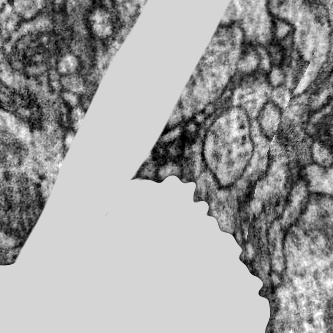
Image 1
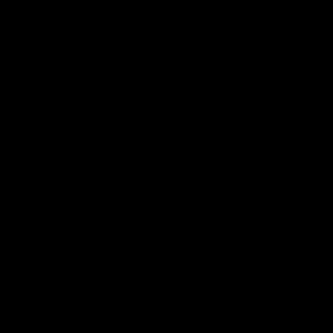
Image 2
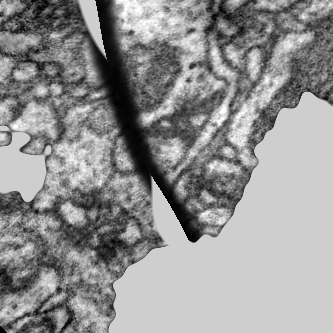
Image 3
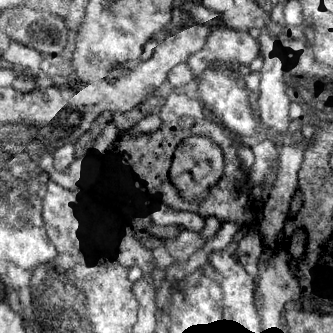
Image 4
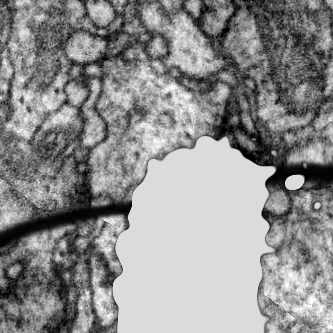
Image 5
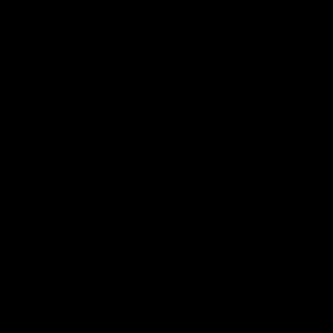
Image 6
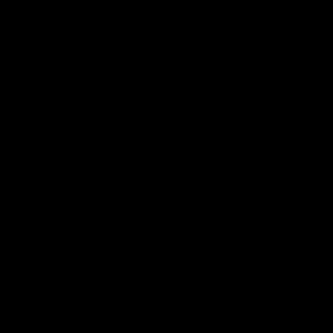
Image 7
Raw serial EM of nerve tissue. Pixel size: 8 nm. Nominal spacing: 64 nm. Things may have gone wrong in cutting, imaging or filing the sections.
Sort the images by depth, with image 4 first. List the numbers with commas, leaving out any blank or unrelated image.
4, 1, 5, 3

